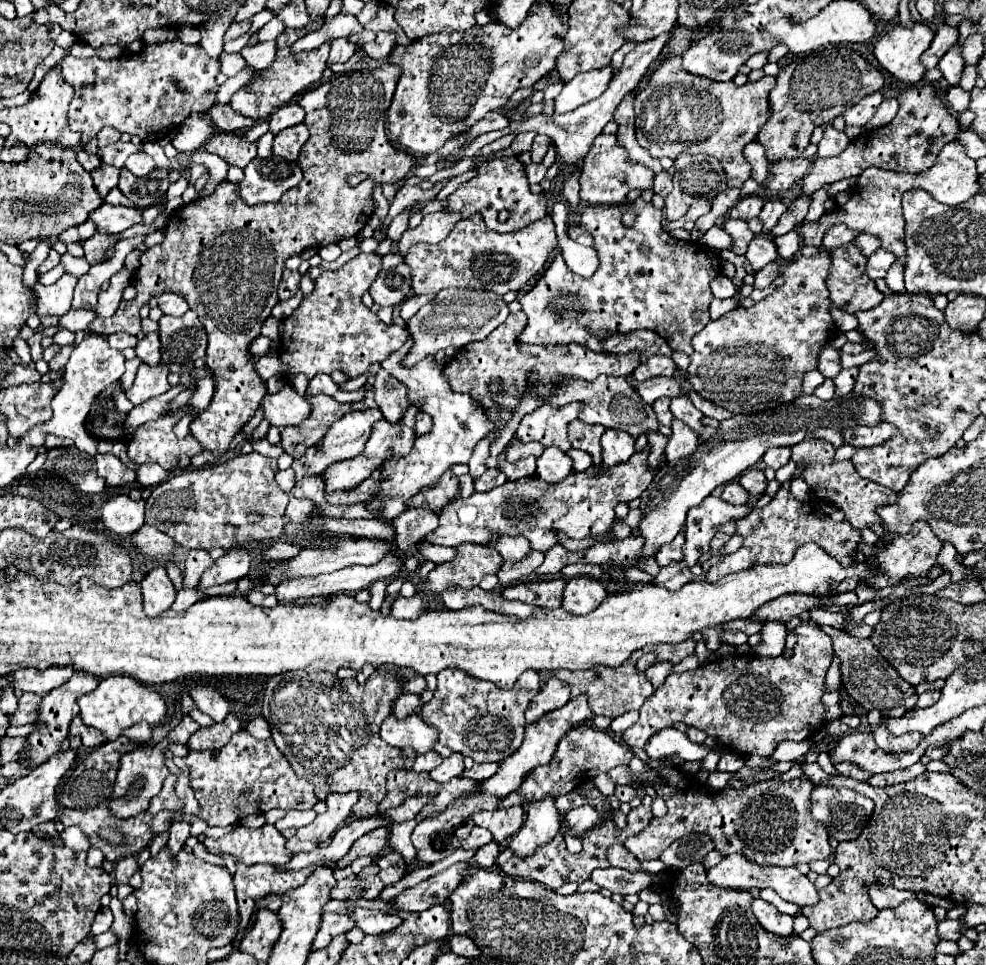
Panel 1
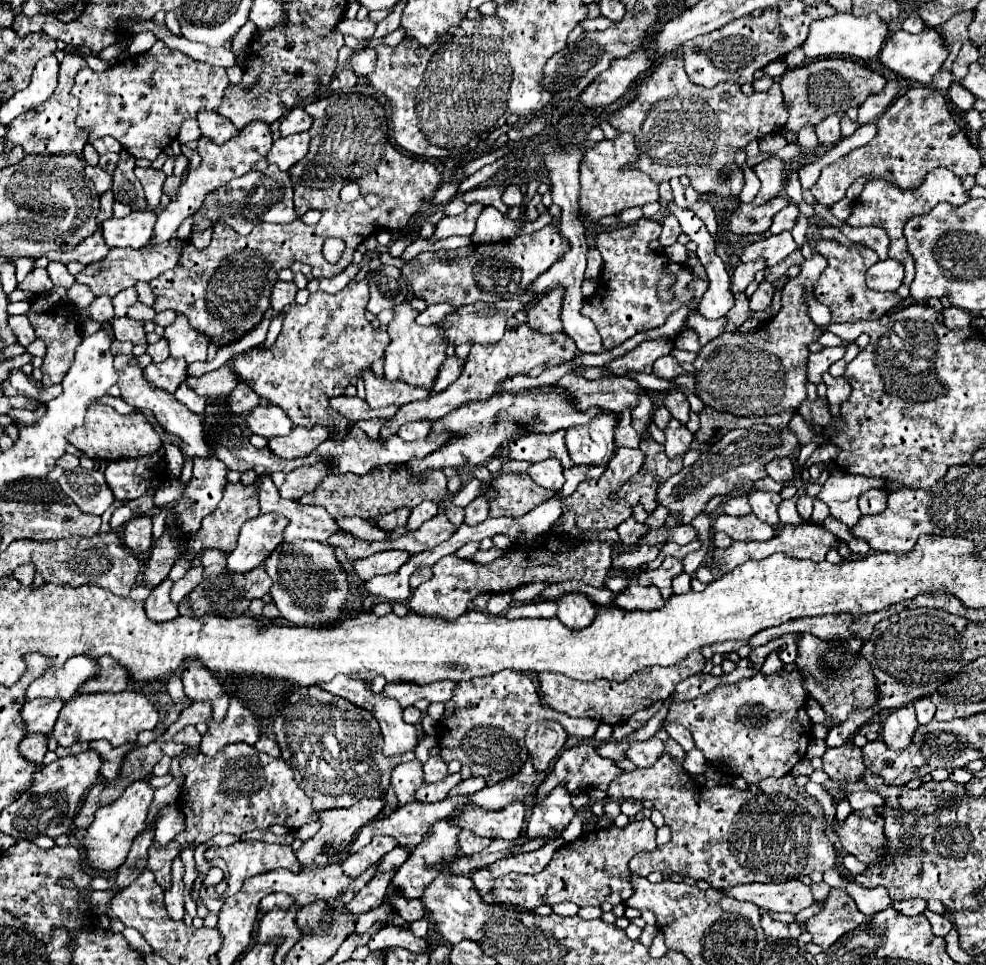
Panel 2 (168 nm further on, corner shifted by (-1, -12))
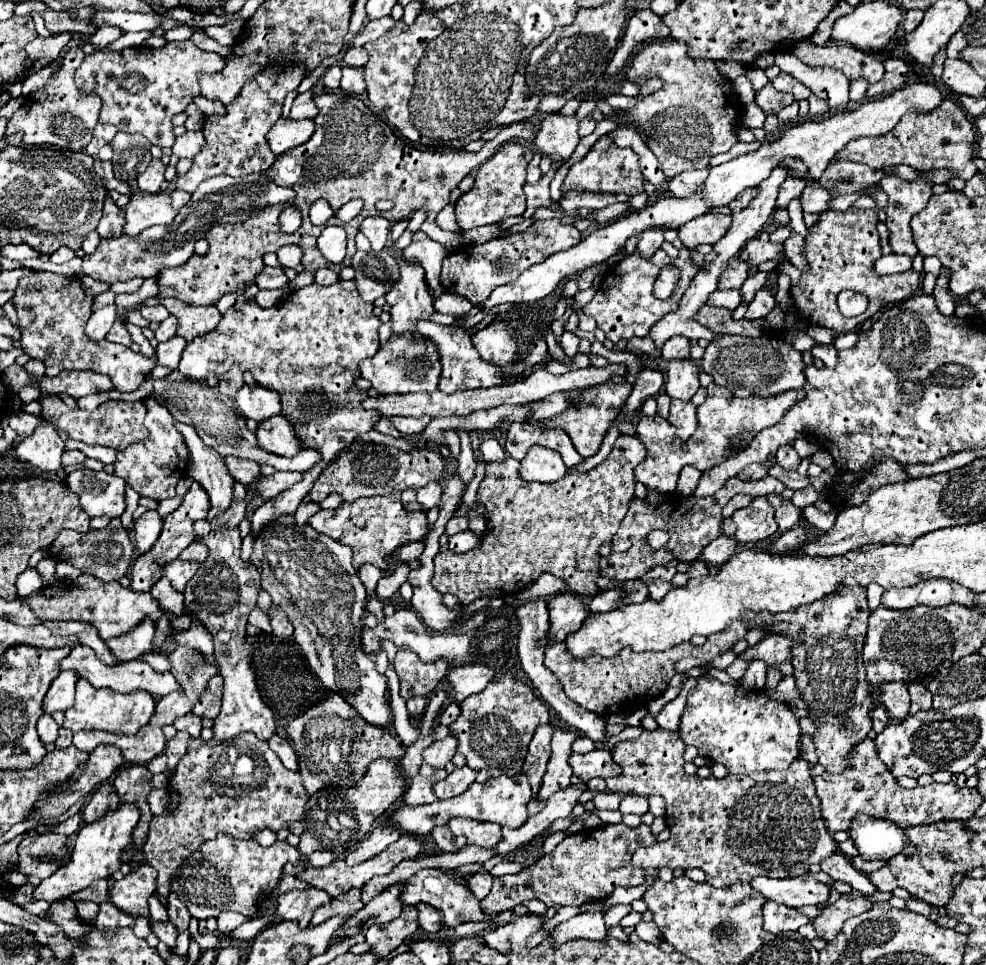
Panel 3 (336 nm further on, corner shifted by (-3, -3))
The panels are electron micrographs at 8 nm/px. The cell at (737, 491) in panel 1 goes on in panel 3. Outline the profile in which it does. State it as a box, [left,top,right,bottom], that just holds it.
[723,494,751,516]

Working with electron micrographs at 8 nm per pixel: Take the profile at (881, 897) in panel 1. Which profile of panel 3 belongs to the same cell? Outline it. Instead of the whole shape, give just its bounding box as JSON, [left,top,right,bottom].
[819,852,877,896]

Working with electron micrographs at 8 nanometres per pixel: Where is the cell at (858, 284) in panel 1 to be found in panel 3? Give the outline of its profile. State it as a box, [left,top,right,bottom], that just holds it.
[791,208,921,332]

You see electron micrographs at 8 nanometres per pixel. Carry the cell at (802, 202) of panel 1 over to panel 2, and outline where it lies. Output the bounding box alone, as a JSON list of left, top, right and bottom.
[741,231,797,265]

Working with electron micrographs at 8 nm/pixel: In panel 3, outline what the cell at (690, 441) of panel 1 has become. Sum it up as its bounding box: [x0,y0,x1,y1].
[667,400,697,440]

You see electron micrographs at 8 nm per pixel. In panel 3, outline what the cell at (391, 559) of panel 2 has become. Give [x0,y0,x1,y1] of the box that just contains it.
[397,540,425,562]

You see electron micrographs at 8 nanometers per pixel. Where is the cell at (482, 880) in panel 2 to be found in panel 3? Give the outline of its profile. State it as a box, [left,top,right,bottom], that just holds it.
[467,872,493,900]

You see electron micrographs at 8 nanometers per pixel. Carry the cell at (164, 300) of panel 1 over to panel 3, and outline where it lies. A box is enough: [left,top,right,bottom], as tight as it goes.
[139,304,169,322]

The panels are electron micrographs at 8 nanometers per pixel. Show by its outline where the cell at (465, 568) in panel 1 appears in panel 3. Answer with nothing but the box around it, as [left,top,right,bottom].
[433,436,645,606]

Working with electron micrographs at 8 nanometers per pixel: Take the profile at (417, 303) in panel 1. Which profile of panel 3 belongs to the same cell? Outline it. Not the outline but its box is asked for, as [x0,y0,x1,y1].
[433,292,473,314]

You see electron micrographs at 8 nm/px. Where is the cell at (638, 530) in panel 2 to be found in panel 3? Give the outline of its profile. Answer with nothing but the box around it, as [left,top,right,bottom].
[600,476,785,580]

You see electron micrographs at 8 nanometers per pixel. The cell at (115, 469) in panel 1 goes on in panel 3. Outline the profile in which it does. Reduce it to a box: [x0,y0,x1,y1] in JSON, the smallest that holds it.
[113,400,189,502]

